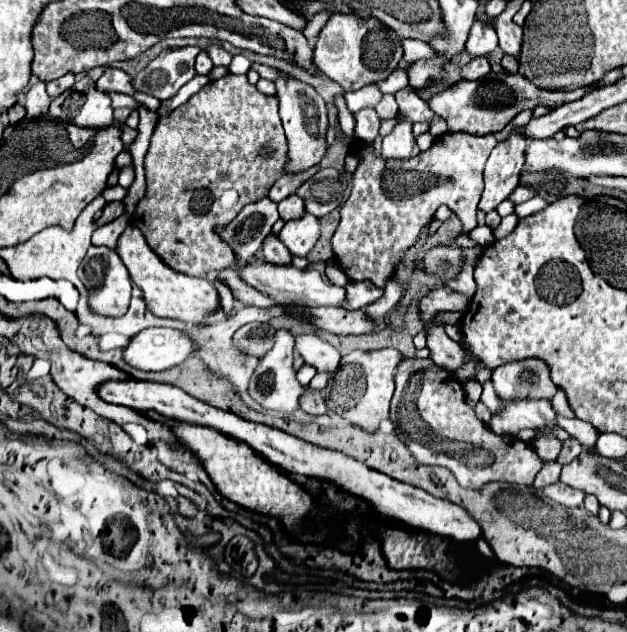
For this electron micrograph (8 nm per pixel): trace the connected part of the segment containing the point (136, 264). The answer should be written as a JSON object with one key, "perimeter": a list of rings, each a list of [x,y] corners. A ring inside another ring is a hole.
{"perimeter":[[[128,226],[118,240],[118,256],[126,264],[132,282],[144,292],[144,300],[148,310],[160,318],[176,318],[192,326],[204,326],[206,318],[218,310],[220,296],[212,282],[206,278],[192,278],[176,270],[168,270],[164,262],[160,262],[158,254],[146,244],[144,234],[136,226]]]}

